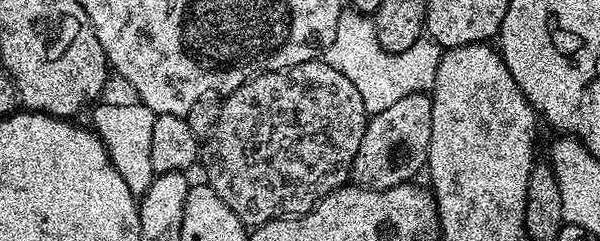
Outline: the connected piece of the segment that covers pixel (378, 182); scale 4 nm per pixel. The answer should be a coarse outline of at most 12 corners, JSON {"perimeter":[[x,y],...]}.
{"perimeter":[[431,99],[374,114],[350,180],[388,189],[424,172]]}

